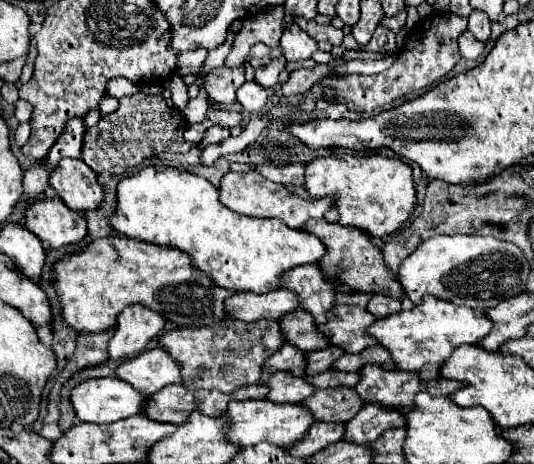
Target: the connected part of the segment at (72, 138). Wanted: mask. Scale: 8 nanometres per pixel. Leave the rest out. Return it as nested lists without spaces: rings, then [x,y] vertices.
[[[73,118],[71,122],[67,122],[65,134],[61,134],[61,138],[55,142],[51,152],[47,154],[47,164],[51,170],[55,170],[55,166],[59,166],[63,158],[69,158],[69,156],[81,158],[83,134],[85,134],[85,126],[81,118]]]

